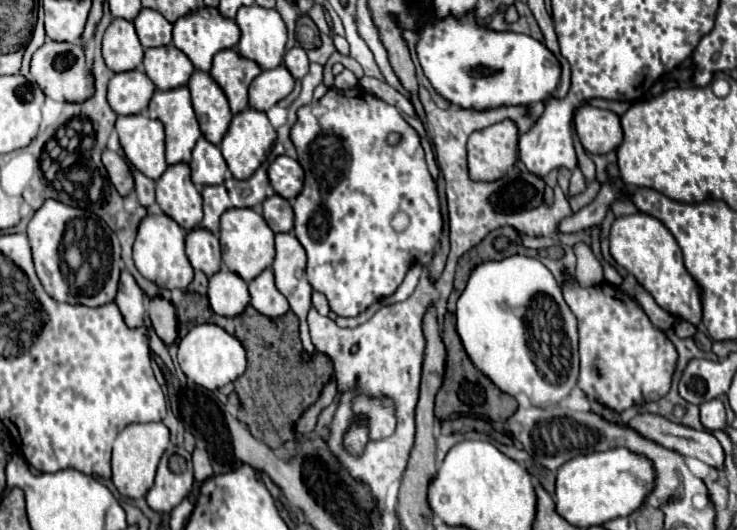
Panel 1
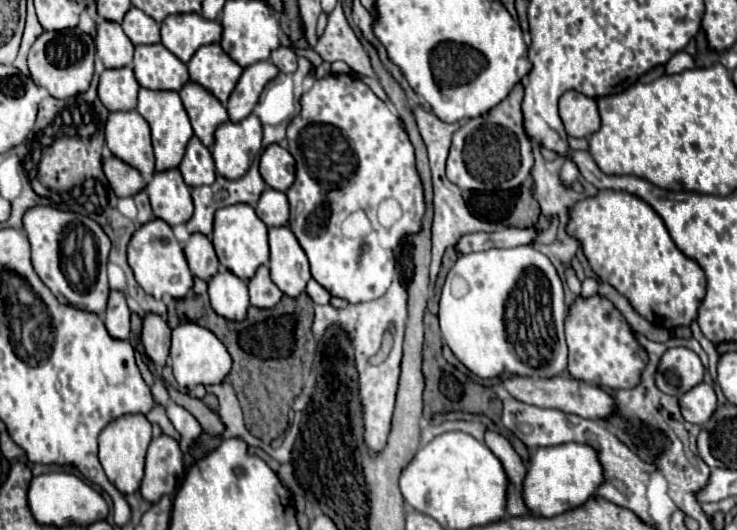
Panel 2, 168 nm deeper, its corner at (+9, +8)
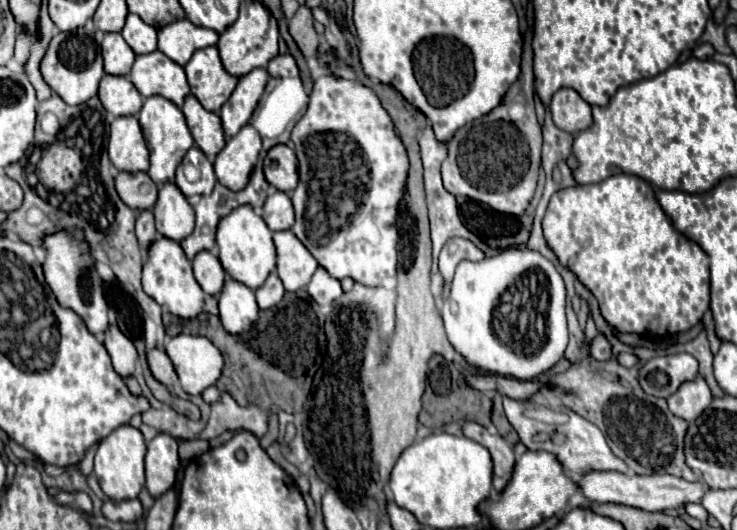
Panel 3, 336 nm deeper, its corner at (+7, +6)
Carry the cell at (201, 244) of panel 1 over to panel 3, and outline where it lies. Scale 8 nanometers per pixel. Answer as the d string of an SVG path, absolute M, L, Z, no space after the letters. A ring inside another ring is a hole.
M200 252L192 260L192 266L200 288L210 296L218 296L224 286L224 270L220 260L212 252Z

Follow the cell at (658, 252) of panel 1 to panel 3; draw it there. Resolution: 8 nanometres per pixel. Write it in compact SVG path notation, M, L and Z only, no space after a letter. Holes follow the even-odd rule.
M614 174L614 176L608 176L606 180L602 182L596 182L596 184L580 184L580 186L572 186L572 188L562 188L558 192L554 192L554 196L550 198L550 204L548 204L548 210L546 210L546 216L542 220L542 232L544 232L544 240L548 244L548 248L556 254L558 262L568 268L570 272L576 274L576 278L594 294L594 298L598 300L598 306L600 306L600 312L602 316L618 330L618 332L628 332L628 334L648 334L648 336L670 336L670 334L678 334L678 332L686 332L690 330L692 326L696 326L700 322L700 318L704 316L704 312L708 310L708 304L710 304L710 270L708 270L708 264L710 264L710 258L708 254L696 244L692 242L690 238L686 238L684 234L680 234L670 218L664 214L658 198L656 198L656 192L654 192L654 186L638 176L632 176L632 174Z

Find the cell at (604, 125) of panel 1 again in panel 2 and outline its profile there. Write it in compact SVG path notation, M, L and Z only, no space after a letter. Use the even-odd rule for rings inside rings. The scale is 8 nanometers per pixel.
M566 92L560 98L560 118L568 136L586 138L600 130L600 114L594 98L588 98L580 92Z

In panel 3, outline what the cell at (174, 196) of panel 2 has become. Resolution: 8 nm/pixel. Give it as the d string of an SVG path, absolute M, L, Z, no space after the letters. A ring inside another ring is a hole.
M166 184L160 190L152 212L156 216L156 230L164 238L180 242L194 230L194 210L176 184Z

